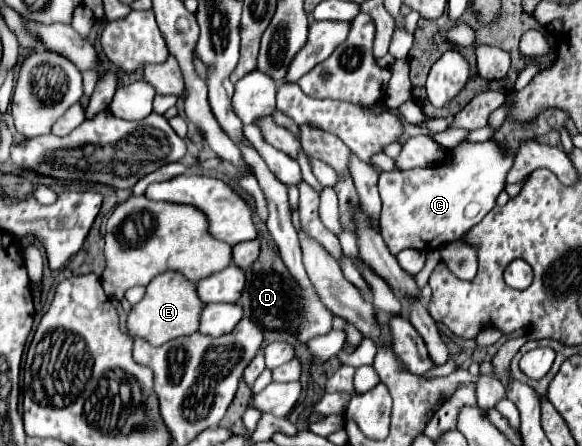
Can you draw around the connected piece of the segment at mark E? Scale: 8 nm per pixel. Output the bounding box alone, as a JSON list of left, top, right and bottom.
[126,272,202,346]

